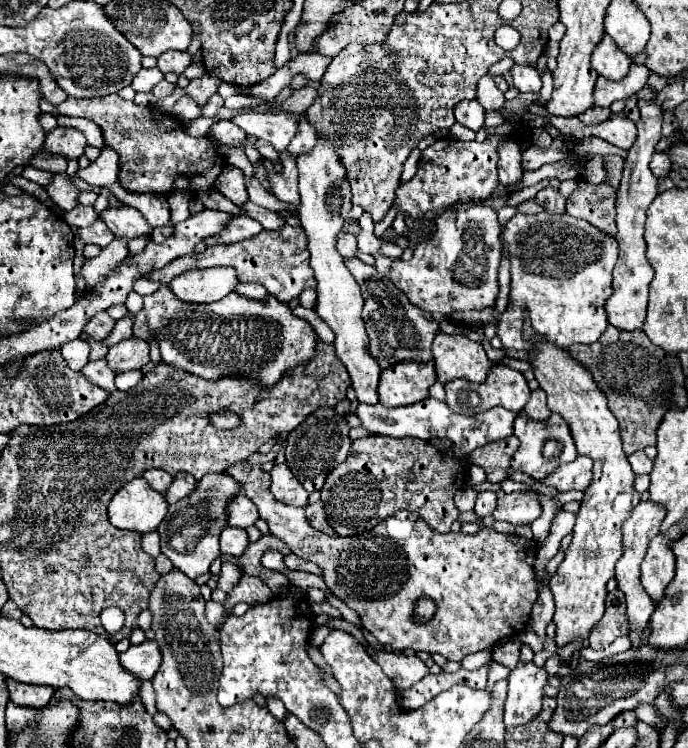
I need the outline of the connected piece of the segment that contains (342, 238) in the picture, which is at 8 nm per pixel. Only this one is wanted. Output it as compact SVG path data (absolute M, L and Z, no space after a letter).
M338 232L336 250L344 258L354 258L354 254L356 254L356 236L354 234L348 234L348 232Z

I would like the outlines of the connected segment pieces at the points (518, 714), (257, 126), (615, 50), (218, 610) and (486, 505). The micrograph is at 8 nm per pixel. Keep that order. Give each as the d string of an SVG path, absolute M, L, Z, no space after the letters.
M518 662L518 666L508 676L508 682L504 724L508 728L522 726L540 714L548 674L534 662Z
M238 112L232 122L246 134L270 142L278 152L282 152L298 132L298 116L284 112Z
M604 36L592 54L592 68L604 78L620 80L624 74L628 74L630 64L632 58L622 52L610 36Z
M206 602L206 620L212 624L212 626L220 626L220 624L224 624L224 620L226 620L228 616L224 614L224 610L222 610L222 606L218 604L218 602Z
M480 492L476 498L476 516L488 516L494 512L496 506L496 494L494 492Z

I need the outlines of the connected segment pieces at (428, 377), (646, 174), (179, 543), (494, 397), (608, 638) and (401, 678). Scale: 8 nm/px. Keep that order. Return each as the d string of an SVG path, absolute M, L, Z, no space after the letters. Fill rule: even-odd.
M398 362L382 372L378 394L388 408L408 406L428 396L428 388L436 382L434 362Z
M642 88L638 94L638 110L640 120L638 126L638 138L634 146L628 150L622 180L618 188L618 200L616 200L616 226L618 234L616 240L620 244L620 256L614 268L614 292L606 300L606 312L608 322L618 330L642 330L642 324L646 320L646 308L648 308L648 286L654 278L654 270L646 260L646 242L644 242L644 222L646 222L646 210L652 204L652 200L658 196L658 180L652 176L648 164L652 160L652 154L656 152L656 144L662 138L662 108L654 102L656 92L650 88Z
M206 474L206 478L198 480L198 490L194 494L190 494L190 498L184 498L182 502L170 506L166 518L160 522L158 534L160 534L162 554L174 564L176 570L182 570L190 580L196 580L198 576L206 574L212 560L216 556L220 556L218 534L226 526L224 506L238 492L240 492L238 484L228 474ZM188 508L196 510L196 514L194 514L196 520L192 520L192 518L188 520L184 516L184 510L188 510Z
M502 364L494 366L494 370L488 374L484 384L474 384L474 382L466 382L466 380L454 380L454 382L446 384L446 404L458 414L486 412L494 406L502 406L502 408L518 414L518 412L522 412L528 398L530 398L530 388L528 388L522 372L516 372Z
M612 590L608 592L608 600L606 600L606 612L602 616L602 620L598 622L598 626L594 626L594 630L588 636L590 648L592 650L604 650L608 648L618 636L626 636L630 632L628 626L628 614L626 614L626 600L624 600L624 592L622 590Z
M366 648L370 656L374 656L374 660L378 662L378 666L382 668L382 672L394 682L396 688L408 688L412 684L416 684L418 680L422 680L428 674L428 668L424 666L424 662L416 656L406 656L402 652L378 652L374 648Z

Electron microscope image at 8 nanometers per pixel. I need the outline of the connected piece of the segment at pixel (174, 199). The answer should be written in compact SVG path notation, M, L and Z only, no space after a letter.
M184 191L176 192L167 198L173 225L190 216L189 205L192 200L191 195Z

